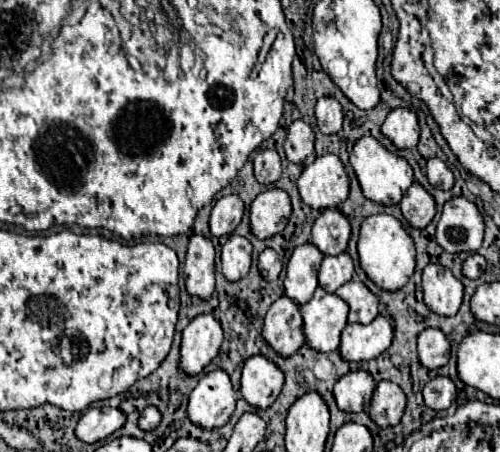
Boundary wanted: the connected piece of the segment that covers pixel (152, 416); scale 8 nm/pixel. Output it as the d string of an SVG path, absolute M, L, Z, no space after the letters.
M147 407L141 417L139 417L139 429L143 431L153 431L161 423L161 413L157 407Z

